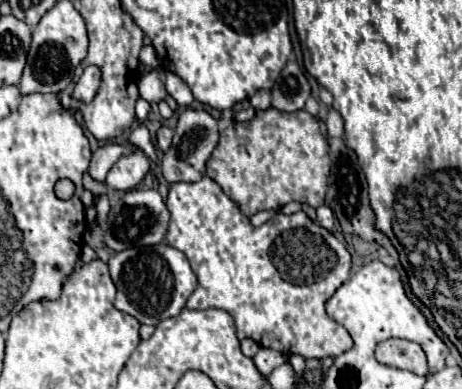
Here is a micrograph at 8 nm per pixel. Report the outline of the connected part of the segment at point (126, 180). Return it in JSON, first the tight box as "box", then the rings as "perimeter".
{"box":[107,149,151,191],"perimeter":[[[137,149],[131,155],[121,157],[111,167],[107,175],[107,185],[119,191],[129,191],[143,181],[143,177],[149,173],[149,167],[151,167],[149,157],[141,149]]]}

